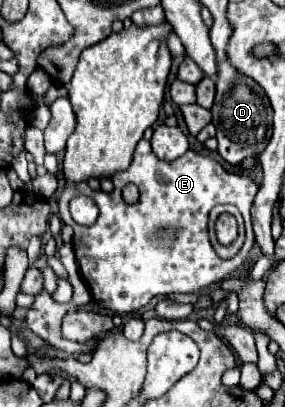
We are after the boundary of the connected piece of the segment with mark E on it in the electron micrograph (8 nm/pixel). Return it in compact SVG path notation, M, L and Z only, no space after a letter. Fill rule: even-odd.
M140 140L130 168L110 176L110 180L114 184L110 194L92 190L86 182L80 182L68 184L58 200L60 218L74 228L72 244L84 282L90 292L94 292L92 300L100 308L114 314L130 314L136 312L140 304L146 306L154 296L198 292L230 278L248 260L248 252L254 246L250 208L258 190L248 174L230 174L210 156L192 150L174 162L164 162L152 152L148 140ZM126 184L138 186L138 202L124 202L122 188ZM78 194L90 196L100 208L100 216L92 226L76 224L68 212L70 198ZM216 204L234 204L244 216L244 250L230 260L222 260L208 238L208 214Z

